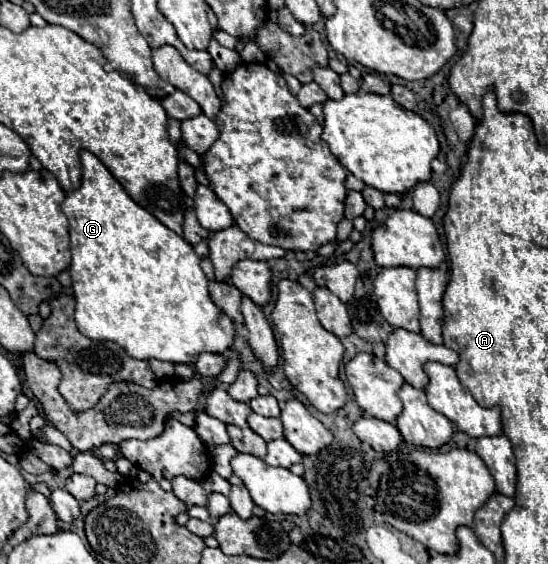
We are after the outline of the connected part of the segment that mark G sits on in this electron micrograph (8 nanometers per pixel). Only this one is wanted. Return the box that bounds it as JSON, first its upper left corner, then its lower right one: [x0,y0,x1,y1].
[62,151,234,365]

